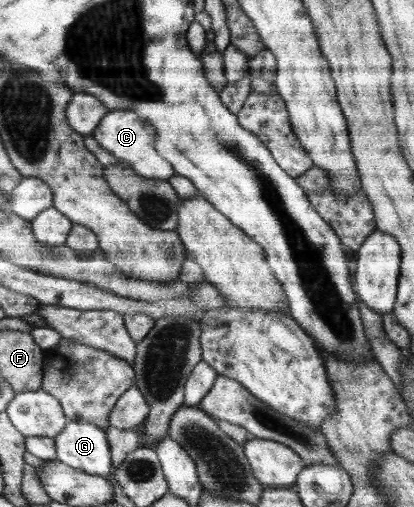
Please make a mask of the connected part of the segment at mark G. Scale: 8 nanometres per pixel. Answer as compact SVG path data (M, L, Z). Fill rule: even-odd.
M69 421L54 442L55 460L65 465L101 477L114 469L106 431L88 421Z

